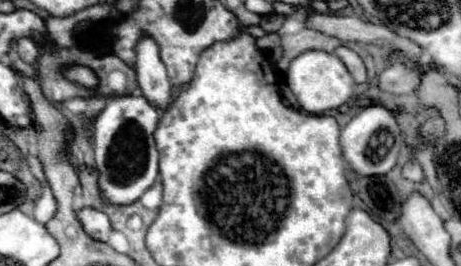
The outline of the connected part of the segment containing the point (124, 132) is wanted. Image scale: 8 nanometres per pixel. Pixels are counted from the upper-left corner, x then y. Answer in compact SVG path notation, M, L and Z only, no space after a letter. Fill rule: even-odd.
M120 95L116 101L106 101L106 107L94 125L94 153L98 169L98 193L106 205L130 205L142 197L158 177L158 151L154 145L154 129L158 111L146 97Z

